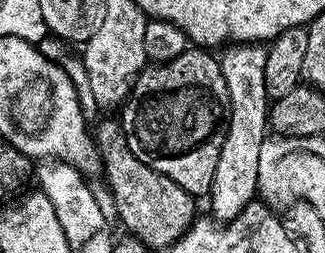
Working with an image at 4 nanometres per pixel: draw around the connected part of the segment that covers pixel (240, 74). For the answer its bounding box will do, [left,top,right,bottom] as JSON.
[210,44,270,224]

